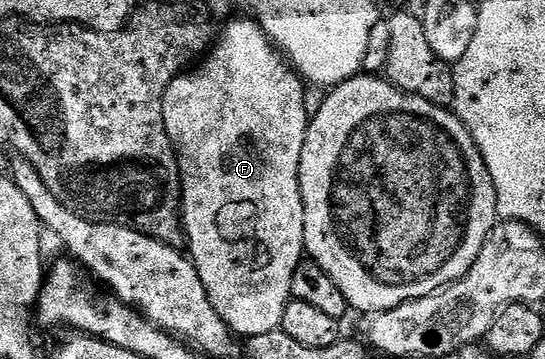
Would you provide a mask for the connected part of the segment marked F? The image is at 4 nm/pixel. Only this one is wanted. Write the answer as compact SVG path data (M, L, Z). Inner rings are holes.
M237 16L229 21L233 20L234 22L226 24L222 34L220 31L219 37L212 43L204 61L196 68L179 75L169 85L163 96L163 124L173 145L173 153L177 156L177 167L181 170L181 212L179 217L183 227L184 241L186 243L189 241L188 257L199 272L199 280L203 280L203 288L217 315L229 325L229 329L233 331L234 335L247 340L251 336L259 336L263 332L280 330L283 312L291 300L291 276L295 276L295 268L303 261L305 254L305 217L303 216L303 196L299 184L299 164L303 156L305 137L309 131L311 110L305 107L306 83L289 65L281 51L270 42L256 21L245 16Z

